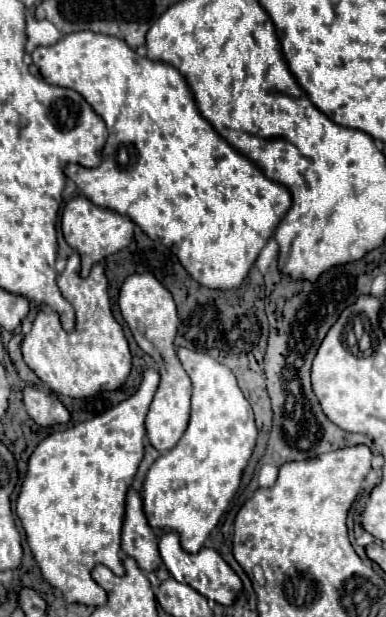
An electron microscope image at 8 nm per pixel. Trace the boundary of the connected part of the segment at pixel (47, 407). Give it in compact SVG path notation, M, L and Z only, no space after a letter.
M26 387L22 391L24 395L24 407L28 411L28 415L42 427L50 427L50 425L62 425L68 423L70 413L68 409L54 397L50 397L48 393L44 393L42 389L36 387Z

